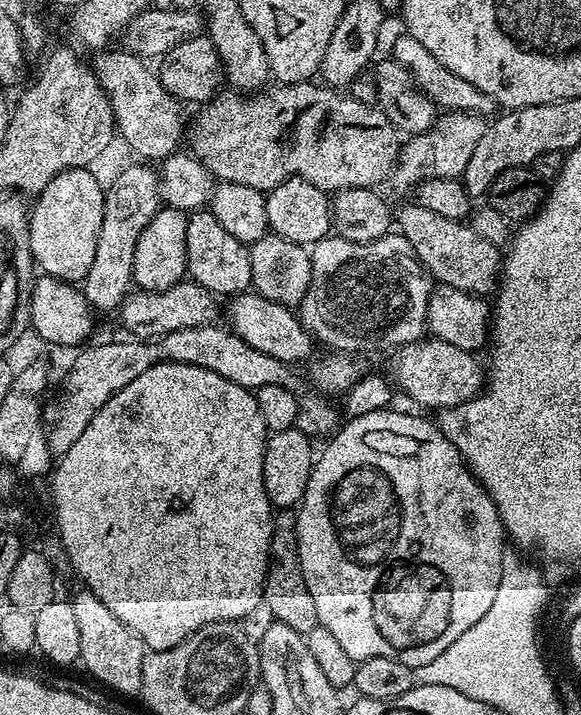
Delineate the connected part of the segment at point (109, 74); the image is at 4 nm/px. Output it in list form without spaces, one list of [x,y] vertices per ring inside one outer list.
[[[127,50],[95,53],[94,71],[102,90],[108,96],[116,119],[119,139],[124,139],[145,161],[163,162],[185,143],[186,120],[181,101],[171,96],[162,86],[159,75],[147,68],[145,61]]]

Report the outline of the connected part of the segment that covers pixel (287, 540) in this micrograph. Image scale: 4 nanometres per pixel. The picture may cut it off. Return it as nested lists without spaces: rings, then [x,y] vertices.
[[[290,508],[279,509],[272,517],[272,537],[268,551],[268,573],[264,579],[263,607],[272,611],[271,619],[285,623],[291,629],[307,634],[318,627],[318,610],[314,610],[314,598],[304,584],[302,566],[298,558],[298,534],[296,512]]]

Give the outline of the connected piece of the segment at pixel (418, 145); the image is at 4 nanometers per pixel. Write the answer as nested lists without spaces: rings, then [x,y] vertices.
[[[447,111],[439,115],[430,130],[419,132],[417,136],[408,136],[403,141],[394,180],[408,188],[411,184],[419,186],[430,178],[463,177],[474,146],[478,145],[487,125],[487,121],[476,113]]]

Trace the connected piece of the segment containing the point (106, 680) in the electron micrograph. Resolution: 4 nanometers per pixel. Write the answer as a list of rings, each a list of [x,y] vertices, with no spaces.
[[[80,590],[76,597],[70,600],[74,610],[74,619],[78,626],[78,642],[80,643],[79,663],[100,684],[121,692],[124,696],[136,696],[142,686],[142,662],[146,649],[142,638],[126,626],[106,607],[93,592]]]

